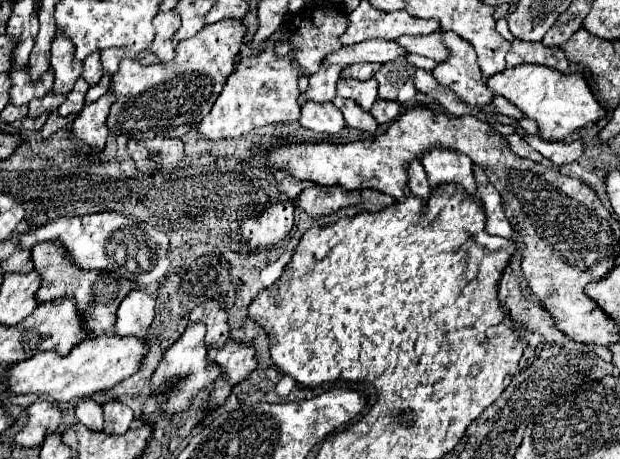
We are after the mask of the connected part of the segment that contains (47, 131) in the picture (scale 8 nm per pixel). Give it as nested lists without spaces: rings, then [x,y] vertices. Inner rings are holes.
[[[52,111],[50,113],[50,117],[48,117],[48,121],[46,121],[46,125],[42,127],[42,137],[50,137],[50,135],[54,135],[58,129],[64,129],[64,121],[68,121],[68,123],[72,123],[76,117],[62,117],[62,115],[58,115],[56,111]]]

